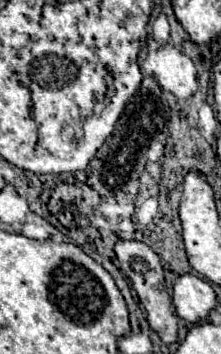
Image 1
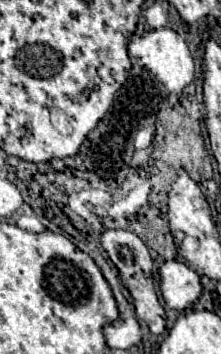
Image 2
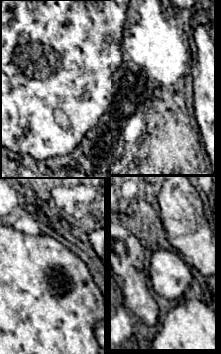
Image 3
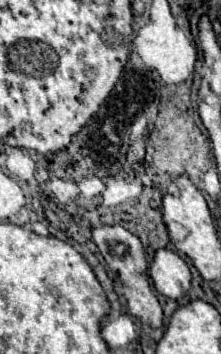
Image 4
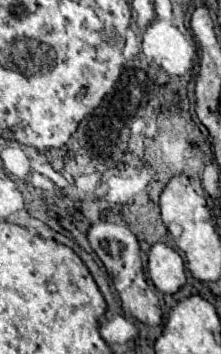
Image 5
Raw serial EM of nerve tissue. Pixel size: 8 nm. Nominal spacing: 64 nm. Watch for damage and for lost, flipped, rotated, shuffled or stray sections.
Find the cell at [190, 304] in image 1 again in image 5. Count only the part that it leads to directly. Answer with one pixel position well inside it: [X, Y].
[166, 268]

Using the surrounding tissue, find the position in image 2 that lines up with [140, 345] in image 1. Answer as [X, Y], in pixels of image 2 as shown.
[130, 336]

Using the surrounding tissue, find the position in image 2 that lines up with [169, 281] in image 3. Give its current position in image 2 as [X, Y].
[175, 286]

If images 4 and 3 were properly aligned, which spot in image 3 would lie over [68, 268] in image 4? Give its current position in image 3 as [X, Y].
[61, 269]

